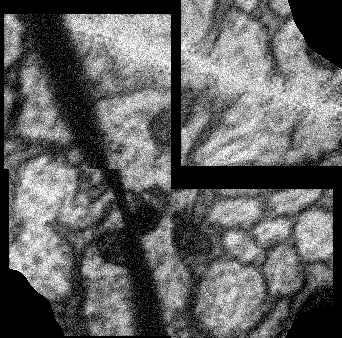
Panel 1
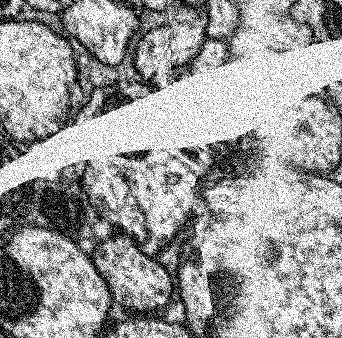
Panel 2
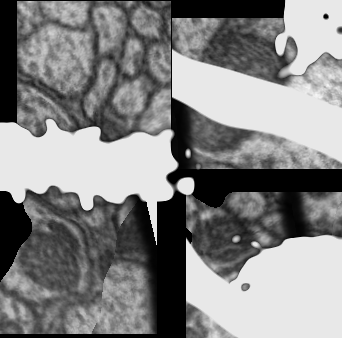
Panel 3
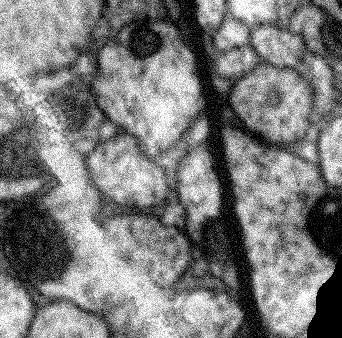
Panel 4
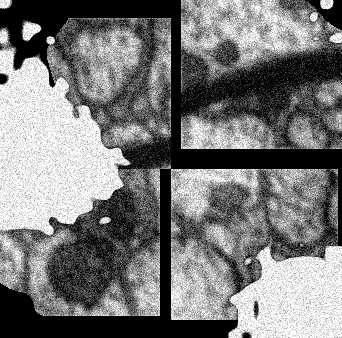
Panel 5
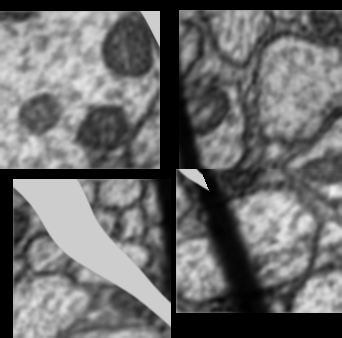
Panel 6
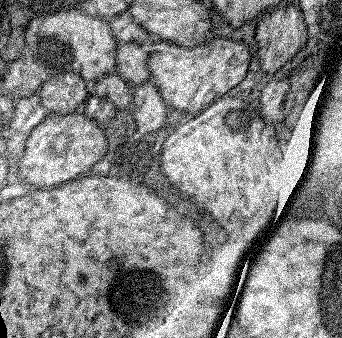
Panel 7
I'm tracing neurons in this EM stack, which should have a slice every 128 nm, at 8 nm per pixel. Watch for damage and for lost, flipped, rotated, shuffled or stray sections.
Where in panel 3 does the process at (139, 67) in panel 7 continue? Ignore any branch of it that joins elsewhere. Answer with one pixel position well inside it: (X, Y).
(111, 20)

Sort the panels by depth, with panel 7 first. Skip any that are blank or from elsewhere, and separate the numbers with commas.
7, 5, 4, 2, 1, 6, 3

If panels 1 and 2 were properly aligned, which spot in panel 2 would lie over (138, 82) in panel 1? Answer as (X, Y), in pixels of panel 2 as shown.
(68, 121)

